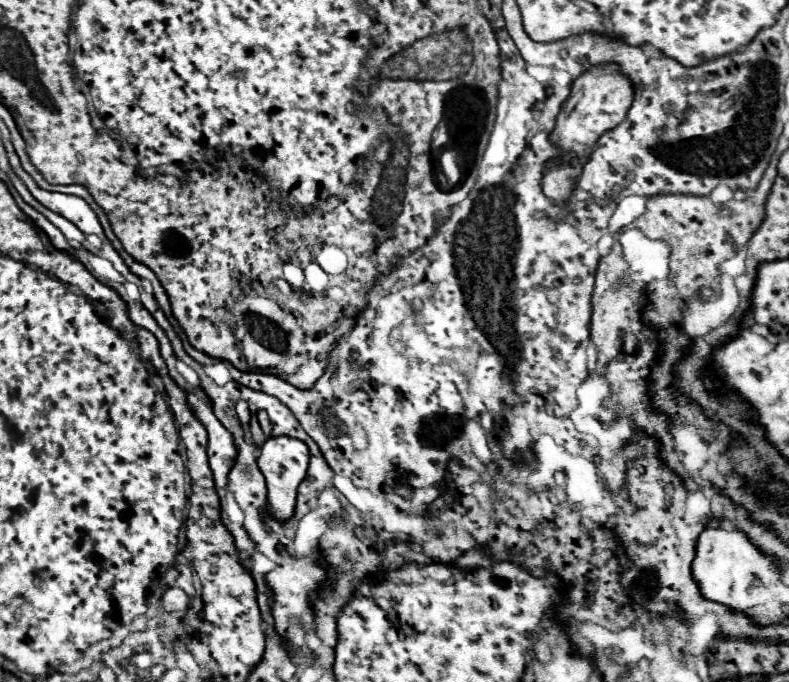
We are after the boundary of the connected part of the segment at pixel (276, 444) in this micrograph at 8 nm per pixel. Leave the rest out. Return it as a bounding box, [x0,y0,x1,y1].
[259,436,309,520]

